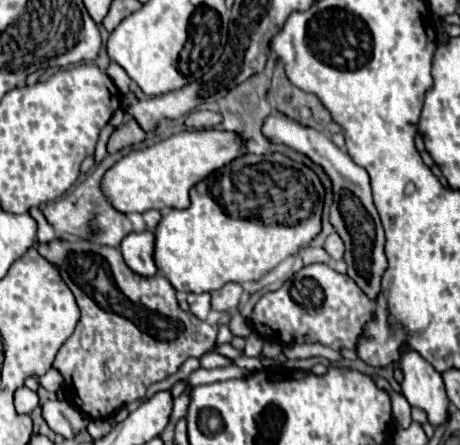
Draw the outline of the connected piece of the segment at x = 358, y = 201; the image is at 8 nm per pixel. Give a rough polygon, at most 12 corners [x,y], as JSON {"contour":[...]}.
{"contour":[[270,115],[264,135],[330,175],[330,223],[348,277],[370,299],[384,273],[384,229],[368,173],[324,133]]}

